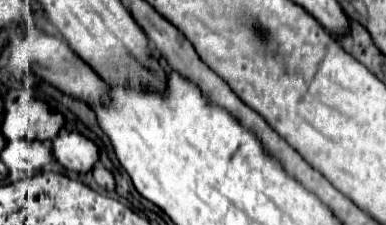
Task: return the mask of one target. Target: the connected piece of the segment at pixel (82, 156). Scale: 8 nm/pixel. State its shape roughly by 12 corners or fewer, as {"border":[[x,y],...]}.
{"border":[[63,129],[53,155],[65,169],[89,173],[99,161],[91,139]]}

